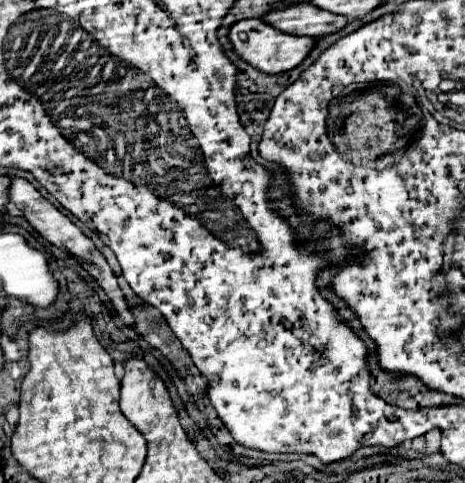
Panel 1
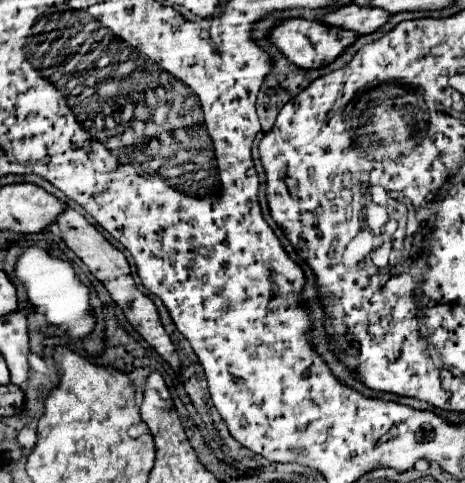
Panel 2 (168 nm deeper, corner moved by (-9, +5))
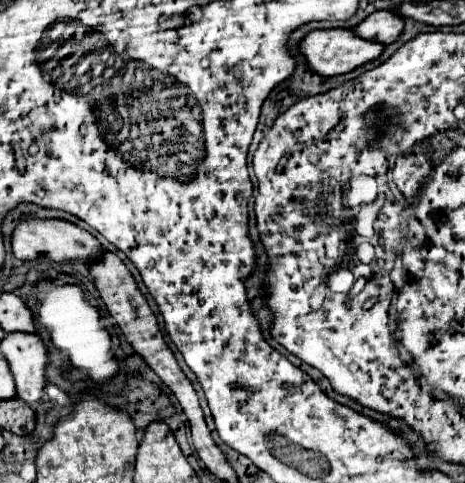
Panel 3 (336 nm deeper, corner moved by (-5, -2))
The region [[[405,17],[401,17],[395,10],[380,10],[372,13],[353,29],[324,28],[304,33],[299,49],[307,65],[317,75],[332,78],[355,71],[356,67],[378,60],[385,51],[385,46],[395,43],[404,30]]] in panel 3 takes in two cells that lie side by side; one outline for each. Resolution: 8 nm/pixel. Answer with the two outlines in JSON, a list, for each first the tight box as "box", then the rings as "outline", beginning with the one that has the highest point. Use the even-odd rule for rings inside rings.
[{"box":[352,10,405,46],"outline":[[[380,10],[366,17],[352,30],[362,39],[375,40],[388,46],[400,38],[404,20],[405,17],[401,17],[395,10]]]},{"box":[299,28,385,78],"outline":[[[324,28],[304,33],[299,49],[311,70],[324,78],[332,78],[350,73],[355,71],[356,67],[378,60],[385,51],[385,45],[375,40],[362,39],[352,29]]]}]

